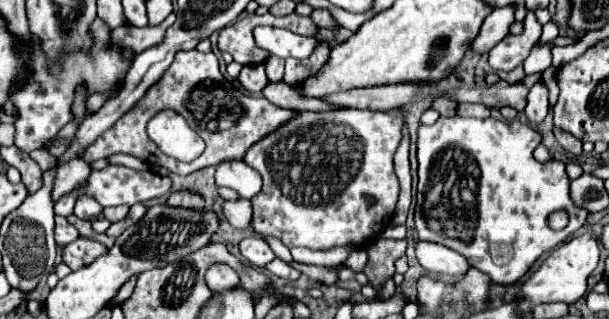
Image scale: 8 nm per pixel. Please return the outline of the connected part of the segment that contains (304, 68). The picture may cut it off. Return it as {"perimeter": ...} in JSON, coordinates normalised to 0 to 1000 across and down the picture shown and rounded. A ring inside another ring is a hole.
{"perimeter":[[[527,135],[514,172],[501,191],[484,191],[484,185],[471,185],[468,191],[468,235],[465,235],[465,260],[491,279],[498,266],[501,248],[507,248],[511,235],[521,235],[534,197],[540,191],[540,147],[534,135]]]}

